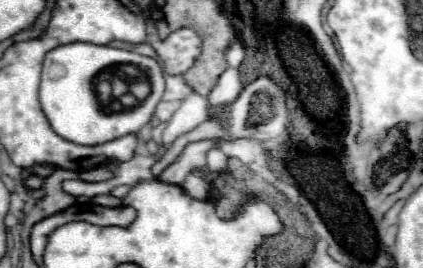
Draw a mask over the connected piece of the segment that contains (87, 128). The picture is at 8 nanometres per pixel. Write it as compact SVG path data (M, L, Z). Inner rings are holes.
M67 43L59 45L53 51L47 53L45 63L43 63L43 75L41 75L41 87L39 87L39 101L41 109L53 127L53 131L77 145L101 145L107 141L113 141L117 137L137 133L141 127L145 127L161 97L165 93L165 73L161 65L153 57L145 57L139 53L131 53L127 49L115 49L109 45L93 45L93 43ZM119 63L133 63L137 65L143 73L147 73L151 81L151 95L137 107L127 109L127 111L117 111L117 113L103 113L99 109L97 97L95 97L95 85L93 77L111 65Z

